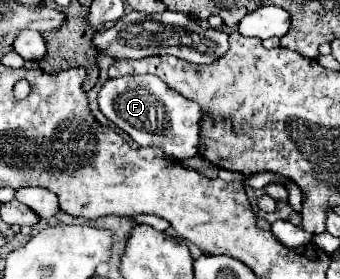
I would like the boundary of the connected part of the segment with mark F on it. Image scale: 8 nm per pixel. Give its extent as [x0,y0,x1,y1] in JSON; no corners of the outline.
[99,75,201,161]

